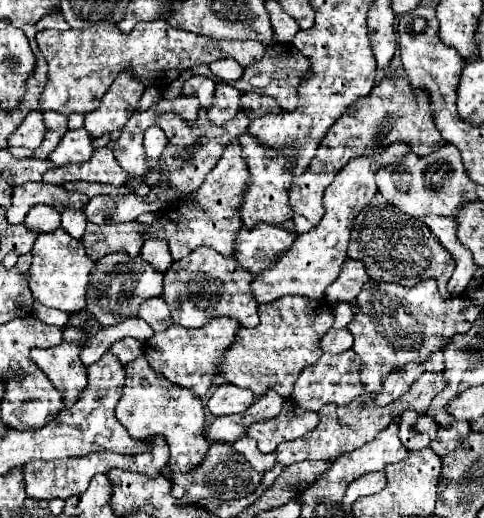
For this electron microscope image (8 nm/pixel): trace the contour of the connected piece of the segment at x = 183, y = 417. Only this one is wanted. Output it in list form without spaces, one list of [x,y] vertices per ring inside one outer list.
[[[140,356],[126,366],[126,386],[124,394],[116,406],[116,418],[120,424],[130,428],[136,440],[147,440],[153,436],[162,436],[170,446],[170,464],[172,472],[184,472],[196,468],[210,446],[206,440],[206,418],[202,400],[180,386],[172,386],[162,374],[156,374],[150,362]]]

